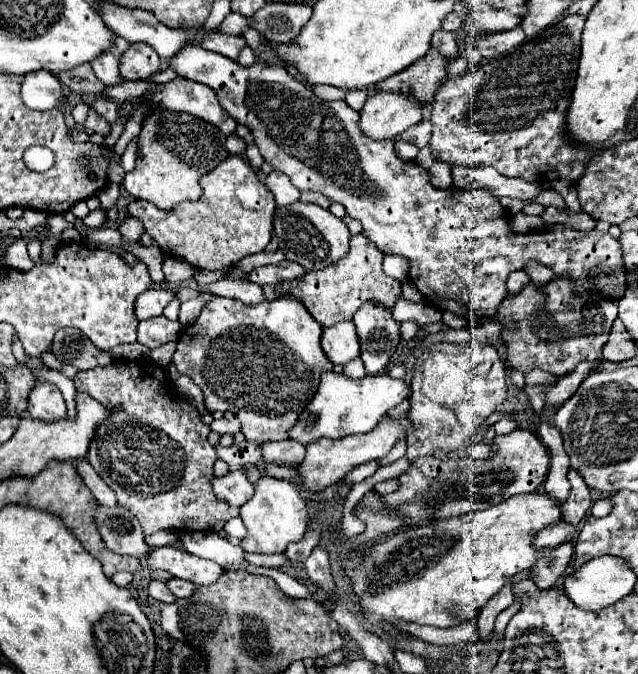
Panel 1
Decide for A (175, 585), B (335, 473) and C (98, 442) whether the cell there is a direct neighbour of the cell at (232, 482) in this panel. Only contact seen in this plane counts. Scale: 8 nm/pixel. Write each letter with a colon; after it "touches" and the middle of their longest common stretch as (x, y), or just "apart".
A: apart
B: apart
C: touches (212, 490)

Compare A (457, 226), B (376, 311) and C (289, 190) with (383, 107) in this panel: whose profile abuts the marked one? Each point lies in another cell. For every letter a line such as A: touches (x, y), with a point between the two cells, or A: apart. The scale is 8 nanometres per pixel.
A: touches (366, 134)
B: apart
C: apart

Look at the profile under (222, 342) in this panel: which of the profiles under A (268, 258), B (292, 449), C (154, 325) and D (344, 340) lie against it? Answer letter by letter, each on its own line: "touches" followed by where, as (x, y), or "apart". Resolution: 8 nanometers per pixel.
A: apart
B: touches (274, 440)
C: touches (180, 334)
D: touches (322, 348)

